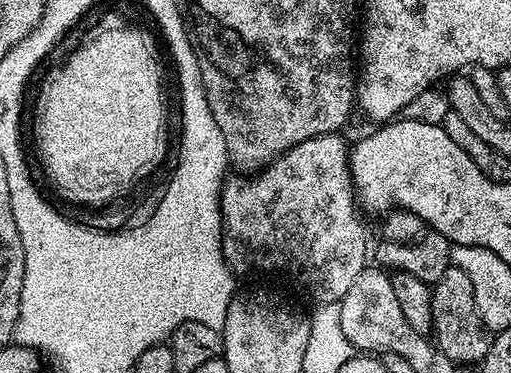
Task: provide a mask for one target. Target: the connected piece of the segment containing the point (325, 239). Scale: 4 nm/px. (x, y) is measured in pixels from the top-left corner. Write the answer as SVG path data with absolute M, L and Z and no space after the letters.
M340 133L320 134L311 140L305 140L295 144L285 154L280 154L272 164L266 166L264 170L254 173L252 176L232 176L226 177L221 183L221 251L225 257L225 262L234 275L241 276L248 270L258 270L261 274L286 274L289 278L294 278L317 304L337 304L343 296L347 296L351 284L363 272L367 265L365 253L370 253L371 246L365 243L365 222L362 211L359 209L357 195L353 188L353 177L349 171L350 143L341 139Z

